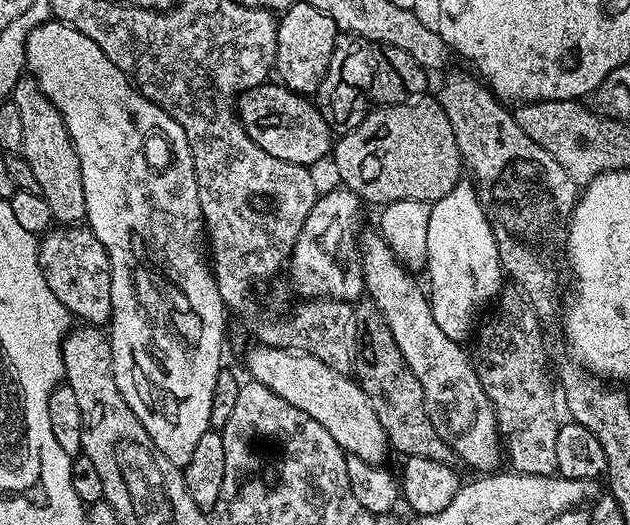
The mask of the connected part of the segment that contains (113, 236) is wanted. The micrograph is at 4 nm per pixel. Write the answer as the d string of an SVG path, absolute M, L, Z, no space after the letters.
M54 20L41 24L29 32L25 44L27 53L26 69L30 77L41 88L41 92L61 112L65 120L65 128L73 140L73 148L77 152L77 160L81 160L81 180L85 188L86 225L101 240L105 252L109 256L111 265L111 320L109 323L109 341L111 344L111 359L113 360L113 376L117 380L117 388L121 396L125 396L125 404L133 408L137 420L149 432L149 440L174 466L185 467L189 464L189 456L193 456L193 448L197 448L197 440L205 436L207 430L212 429L211 409L213 408L213 388L217 385L217 376L223 362L223 333L227 330L228 311L222 302L221 294L215 283L212 273L212 263L209 261L209 250L205 245L205 227L201 200L197 196L197 176L193 168L193 156L189 148L189 140L185 136L185 128L173 120L173 116L166 114L157 104L153 104L136 90L131 79L85 36L85 32L77 32L77 28L66 26L64 22Z

